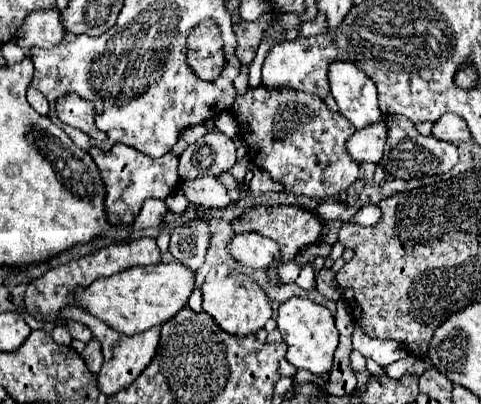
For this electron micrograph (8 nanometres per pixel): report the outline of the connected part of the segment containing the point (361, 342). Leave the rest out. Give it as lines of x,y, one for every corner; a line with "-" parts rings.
354,324
354,334
352,334
352,346
362,356
372,358
380,366
388,366
406,354
404,348
400,344
396,344
394,340
374,340
374,338
364,336
360,326
356,326
356,324

